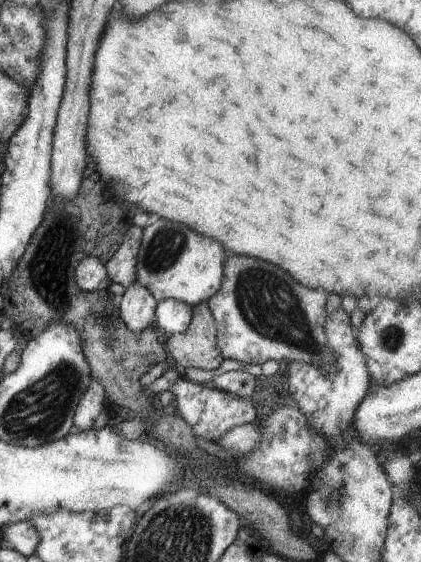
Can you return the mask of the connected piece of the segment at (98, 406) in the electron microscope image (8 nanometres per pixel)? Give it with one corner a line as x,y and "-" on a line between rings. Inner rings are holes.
93,376
91,384
82,394
74,414
74,430
88,431
94,428
95,419
105,409
105,391
103,385

